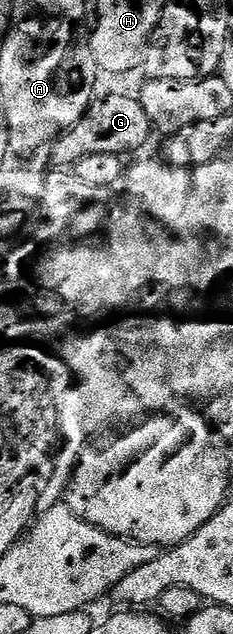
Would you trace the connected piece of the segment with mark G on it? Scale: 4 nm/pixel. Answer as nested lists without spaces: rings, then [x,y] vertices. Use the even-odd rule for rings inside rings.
[[[109,96],[105,101],[98,103],[90,112],[82,118],[76,127],[69,129],[60,139],[53,141],[54,165],[76,166],[83,158],[91,154],[115,154],[116,156],[128,157],[132,148],[141,144],[141,139],[151,132],[153,123],[147,118],[147,110],[143,110],[140,99],[133,96]]]

